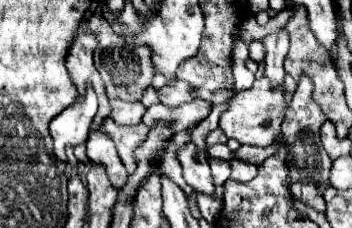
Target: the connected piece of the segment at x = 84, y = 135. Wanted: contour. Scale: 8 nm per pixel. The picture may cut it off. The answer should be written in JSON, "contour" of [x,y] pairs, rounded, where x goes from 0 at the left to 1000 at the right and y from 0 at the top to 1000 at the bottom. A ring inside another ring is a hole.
{"contour":[[[250,390],[233,452],[210,452],[205,469],[182,478],[170,504],[159,504],[142,531],[142,592],[153,610],[153,662],[159,689],[188,706],[182,654],[216,645],[250,610],[256,548],[278,487],[278,434],[273,408]]]}

